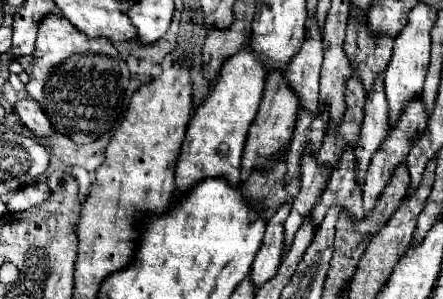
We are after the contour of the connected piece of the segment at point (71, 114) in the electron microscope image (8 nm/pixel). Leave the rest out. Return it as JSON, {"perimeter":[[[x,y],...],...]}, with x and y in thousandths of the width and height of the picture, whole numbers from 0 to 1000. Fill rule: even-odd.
{"perimeter":[[[104,54],[104,67],[90,74],[86,127],[81,127],[81,167],[68,187],[41,194],[41,207],[54,221],[54,241],[68,254],[68,274],[59,281],[63,321],[86,338],[99,381],[117,408],[122,435],[131,448],[144,448],[163,462],[167,475],[194,482],[221,468],[230,448],[253,441],[257,421],[275,401],[280,381],[280,308],[293,268],[293,241],[266,167],[253,154],[239,127],[199,127],[190,107],[167,94],[149,60],[135,54]]]}

